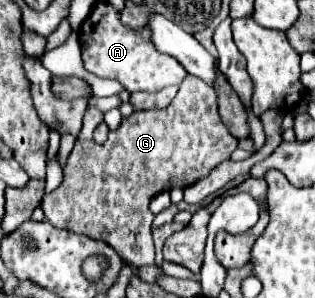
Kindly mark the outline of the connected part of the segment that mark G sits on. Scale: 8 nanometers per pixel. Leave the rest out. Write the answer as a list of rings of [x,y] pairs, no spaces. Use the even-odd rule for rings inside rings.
[[[186,76],[176,98],[170,106],[162,110],[142,110],[134,112],[130,118],[124,118],[118,130],[108,134],[104,144],[94,144],[92,140],[76,140],[74,150],[70,152],[68,166],[64,170],[64,182],[42,200],[42,210],[46,220],[56,228],[64,228],[76,234],[84,234],[94,240],[102,240],[112,246],[118,256],[134,266],[152,266],[154,264],[154,242],[152,242],[152,220],[148,204],[150,198],[162,190],[170,190],[170,174],[178,172],[178,182],[194,184],[200,178],[208,176],[212,168],[228,160],[236,150],[238,140],[228,132],[218,114],[216,92],[210,86],[204,86],[200,78]]]

